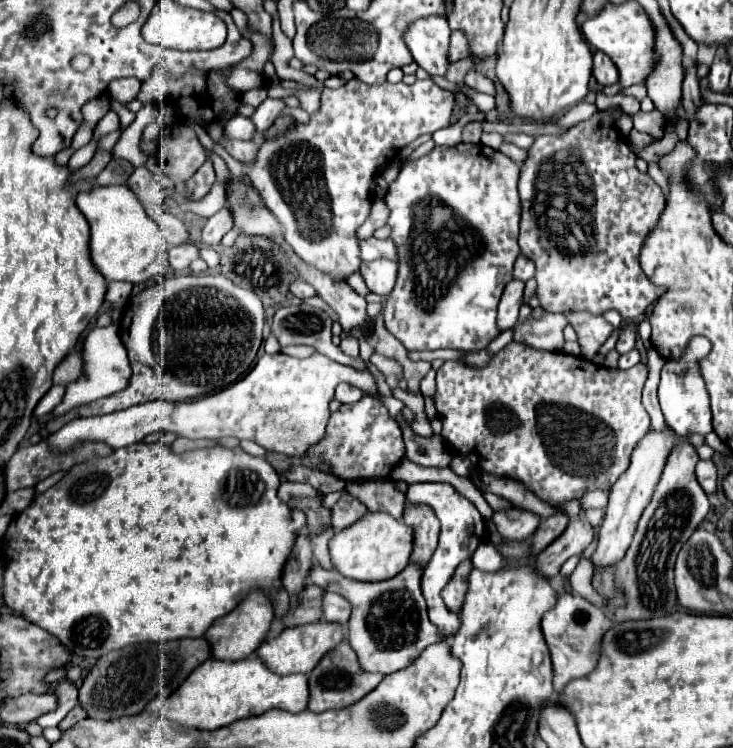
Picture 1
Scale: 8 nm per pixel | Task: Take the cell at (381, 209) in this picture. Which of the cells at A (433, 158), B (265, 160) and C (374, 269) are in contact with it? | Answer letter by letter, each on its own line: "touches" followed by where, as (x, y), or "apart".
A: touches (388, 210)
B: touches (365, 220)
C: apart

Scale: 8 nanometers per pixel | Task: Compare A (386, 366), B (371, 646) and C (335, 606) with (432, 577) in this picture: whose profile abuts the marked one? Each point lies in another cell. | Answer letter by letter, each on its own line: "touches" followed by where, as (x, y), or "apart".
A: apart
B: touches (426, 606)
C: apart

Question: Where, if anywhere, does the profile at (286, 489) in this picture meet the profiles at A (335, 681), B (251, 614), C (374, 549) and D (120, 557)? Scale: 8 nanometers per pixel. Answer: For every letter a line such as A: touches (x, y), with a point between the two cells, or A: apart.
A: apart
B: apart
C: apart
D: touches (277, 494)

